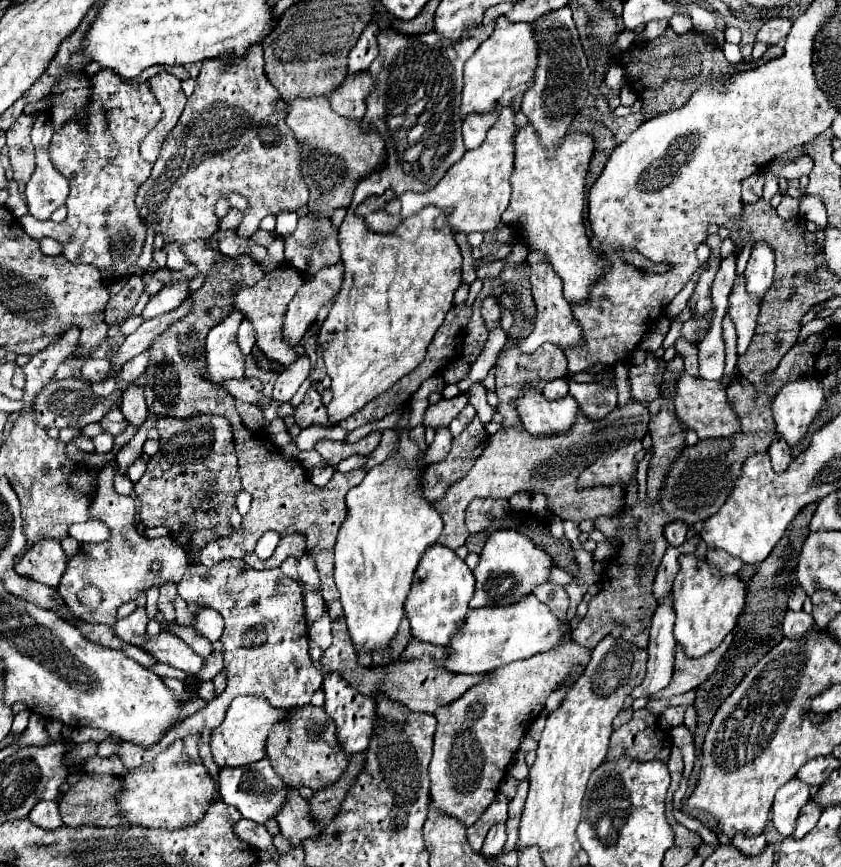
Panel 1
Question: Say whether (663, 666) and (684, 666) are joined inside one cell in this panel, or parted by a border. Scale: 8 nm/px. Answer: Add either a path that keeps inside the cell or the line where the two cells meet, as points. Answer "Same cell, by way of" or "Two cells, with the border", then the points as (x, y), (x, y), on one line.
Two cells, with the border (652, 698), (653, 695), (666, 689), (667, 685), (671, 682), (674, 673), (675, 653), (678, 646)

